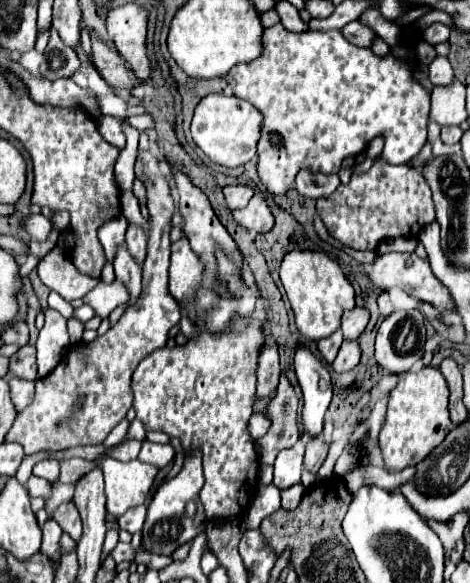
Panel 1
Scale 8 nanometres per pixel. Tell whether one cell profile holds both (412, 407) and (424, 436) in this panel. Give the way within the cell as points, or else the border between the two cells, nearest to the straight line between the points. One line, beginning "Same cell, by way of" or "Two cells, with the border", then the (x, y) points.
Same cell, by way of (421, 421)

